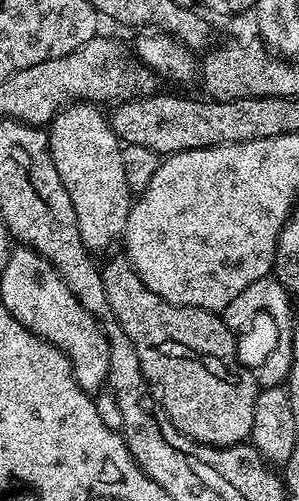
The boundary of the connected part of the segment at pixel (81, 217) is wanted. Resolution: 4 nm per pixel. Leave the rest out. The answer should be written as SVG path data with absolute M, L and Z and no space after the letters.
M90 102L71 103L52 119L46 130L48 151L52 154L54 168L58 168L58 176L62 176L62 184L66 184L66 192L70 192L74 216L78 216L78 232L89 252L104 250L123 235L134 201L134 191L127 184L123 168L122 143L112 130L111 121L100 110L103 109L99 105Z

